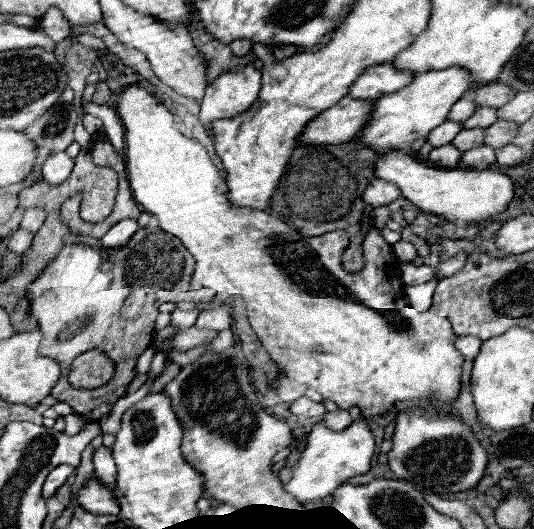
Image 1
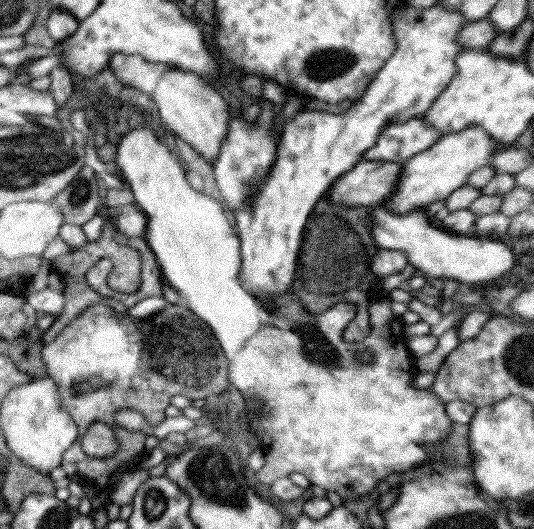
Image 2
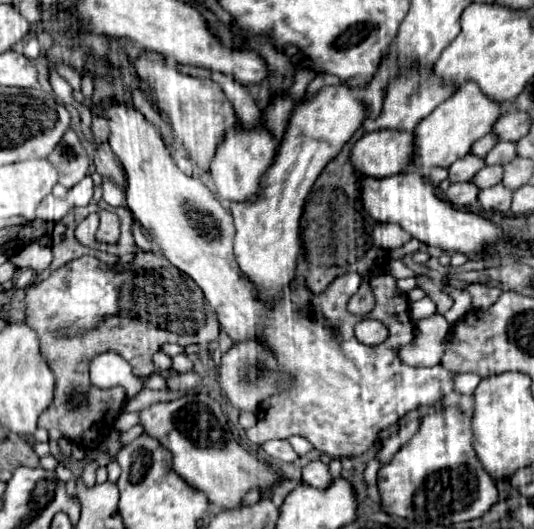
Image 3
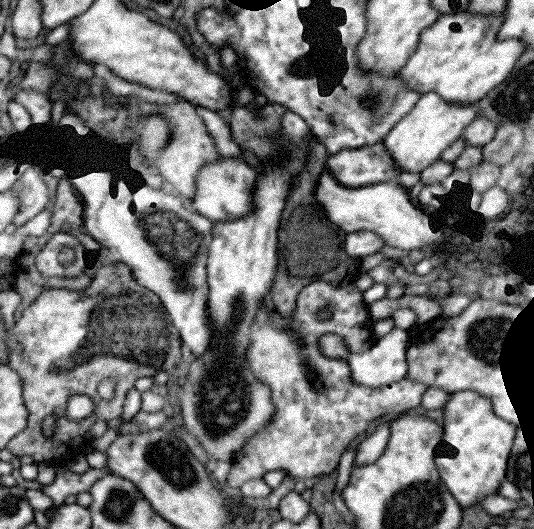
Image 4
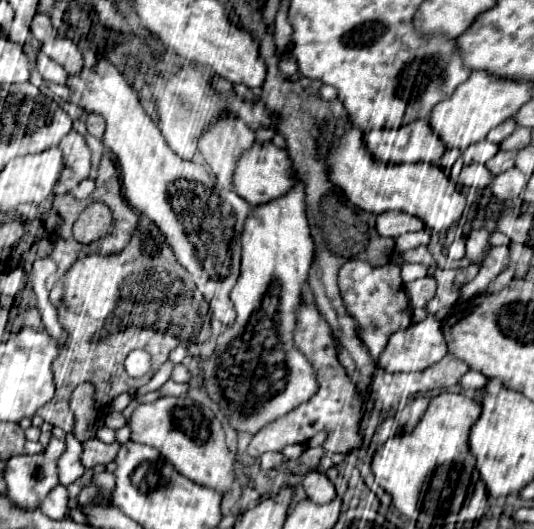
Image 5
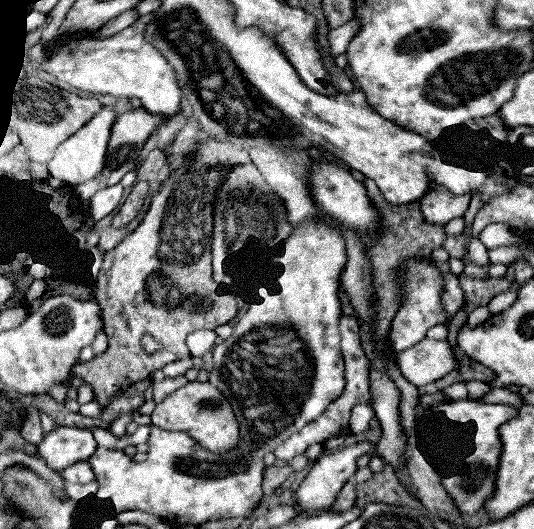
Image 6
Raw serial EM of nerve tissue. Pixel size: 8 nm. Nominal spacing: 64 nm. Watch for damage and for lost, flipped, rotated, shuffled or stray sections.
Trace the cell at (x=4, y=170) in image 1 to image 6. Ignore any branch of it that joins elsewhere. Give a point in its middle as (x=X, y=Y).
(x=81, y=158)

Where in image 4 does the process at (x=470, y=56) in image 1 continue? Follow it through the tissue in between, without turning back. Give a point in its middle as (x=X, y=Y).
(x=459, y=57)

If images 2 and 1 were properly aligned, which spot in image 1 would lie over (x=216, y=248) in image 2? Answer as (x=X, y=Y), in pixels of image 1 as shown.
(x=196, y=180)

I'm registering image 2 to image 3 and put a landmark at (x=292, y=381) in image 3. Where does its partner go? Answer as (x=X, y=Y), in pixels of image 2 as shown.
(x=296, y=422)

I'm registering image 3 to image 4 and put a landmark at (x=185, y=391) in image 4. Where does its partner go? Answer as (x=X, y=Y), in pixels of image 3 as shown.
(x=218, y=360)

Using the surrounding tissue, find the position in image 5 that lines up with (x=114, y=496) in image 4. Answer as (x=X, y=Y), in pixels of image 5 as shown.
(x=139, y=462)

